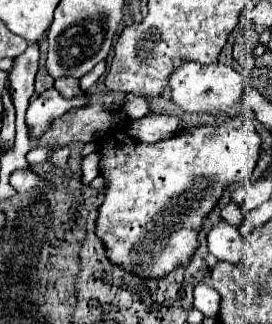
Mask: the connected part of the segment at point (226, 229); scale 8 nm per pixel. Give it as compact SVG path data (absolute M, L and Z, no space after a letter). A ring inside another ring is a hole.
M219 219L213 229L207 235L209 253L215 255L219 261L231 261L231 263L243 263L243 237L239 235L239 229L227 223L225 219Z

